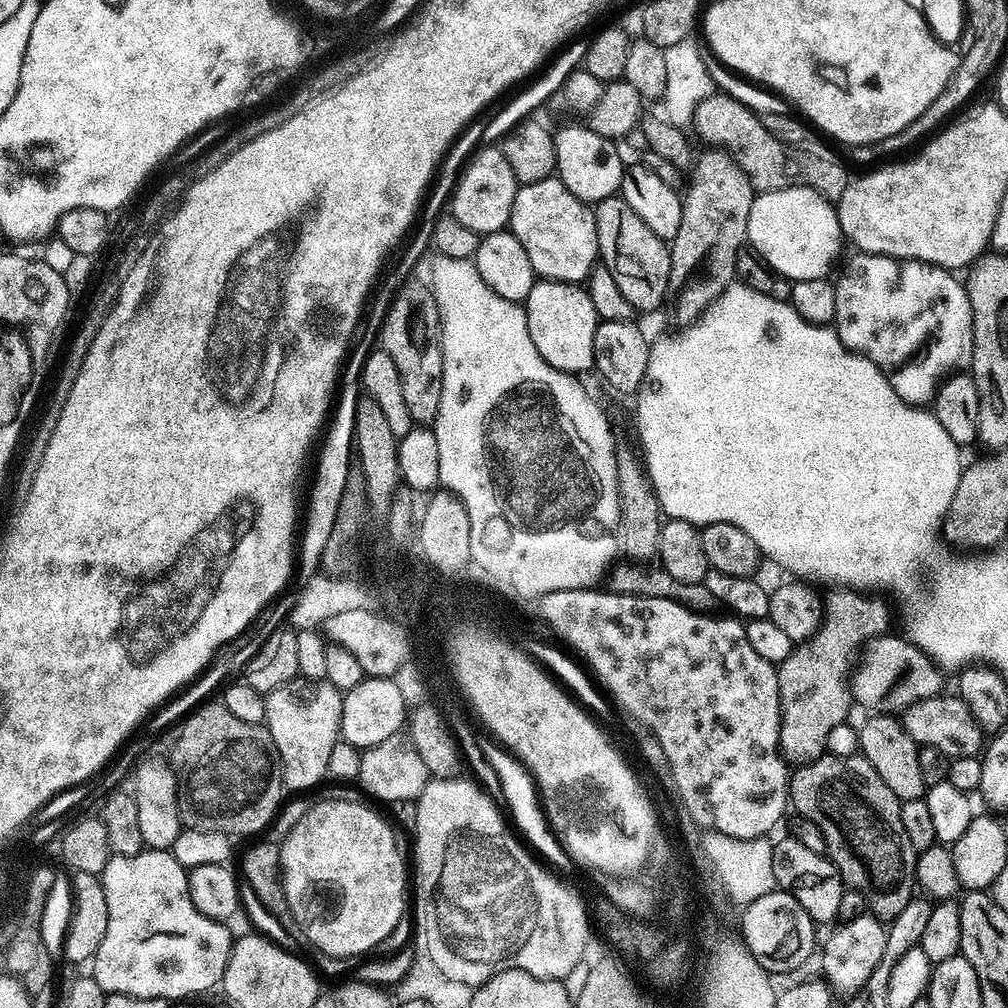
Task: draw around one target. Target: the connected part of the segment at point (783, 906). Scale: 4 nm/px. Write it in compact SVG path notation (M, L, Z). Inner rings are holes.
M777 888L756 898L740 916L740 936L745 949L770 974L782 974L802 967L815 948L817 951L816 932L816 925L798 900Z

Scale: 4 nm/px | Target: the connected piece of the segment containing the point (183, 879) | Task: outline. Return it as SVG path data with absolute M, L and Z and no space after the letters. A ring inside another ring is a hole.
M157 848L139 851L134 853L133 856L114 854L108 859L104 867L102 879L106 890L106 914L108 915L106 918L106 938L102 938L102 946L98 946L96 955L90 961L90 975L92 979L98 982L98 986L102 986L102 990L106 994L117 992L118 994L137 996L138 998L162 998L169 1002L179 1002L187 997L199 996L215 989L221 983L233 946L234 936L228 933L229 925L218 920L206 918L206 914L202 914L198 910L198 906L194 906L194 902L190 898L190 890L188 889L188 872L172 857L171 851L160 852Z

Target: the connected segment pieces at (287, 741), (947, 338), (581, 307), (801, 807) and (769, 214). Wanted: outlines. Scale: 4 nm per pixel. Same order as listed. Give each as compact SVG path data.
M297 678L264 696L264 724L270 738L274 738L280 779L287 791L289 788L292 792L304 792L328 776L330 750L334 750L336 741L341 739L340 718L343 701L340 689L325 679Z
M856 252L853 260L844 268L844 273L840 277L835 277L836 297L838 306L836 307L836 318L834 327L839 333L841 340L848 345L849 349L861 352L866 358L874 361L879 368L884 370L884 375L888 377L890 386L894 386L896 393L908 404L924 406L931 401L936 394L939 380L944 373L959 369L967 365L972 358L972 311L970 310L970 298L967 287L955 280L953 273L947 268L940 268L937 264L927 264L921 260L895 260L893 256L879 256L869 252Z
M540 278L523 300L522 307L526 314L526 326L530 326L530 338L545 362L573 374L593 371L594 330L598 317L587 287Z
M827 754L820 756L816 760L810 761L809 764L799 765L791 773L788 782L788 798L791 807L796 808L797 817L814 822L818 826L818 830L824 836L824 844L827 855L836 863L836 869L840 871L840 876L844 879L845 885L849 889L862 891L868 897L871 911L880 918L895 918L901 910L906 907L909 900L913 899L914 877L916 874L917 850L914 846L910 846L910 838L906 838L906 830L902 826L902 818L900 817L900 805L902 801L894 794L894 790L890 790L890 786L886 786L886 782L882 782L882 777L878 774L878 770L874 770L874 766L870 766L870 762L863 756L857 754L854 756L829 756Z
M790 186L782 190L759 193L750 206L747 243L753 252L765 260L778 274L788 280L805 280L806 278L825 278L832 268L832 263L840 256L840 247L846 241L836 213L836 205L806 186Z

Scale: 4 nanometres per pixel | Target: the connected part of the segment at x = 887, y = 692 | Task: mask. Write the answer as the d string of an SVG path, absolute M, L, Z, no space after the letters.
M885 634L869 641L850 681L854 700L872 714L900 714L931 696L941 695L944 676L941 665L913 644L911 639Z

